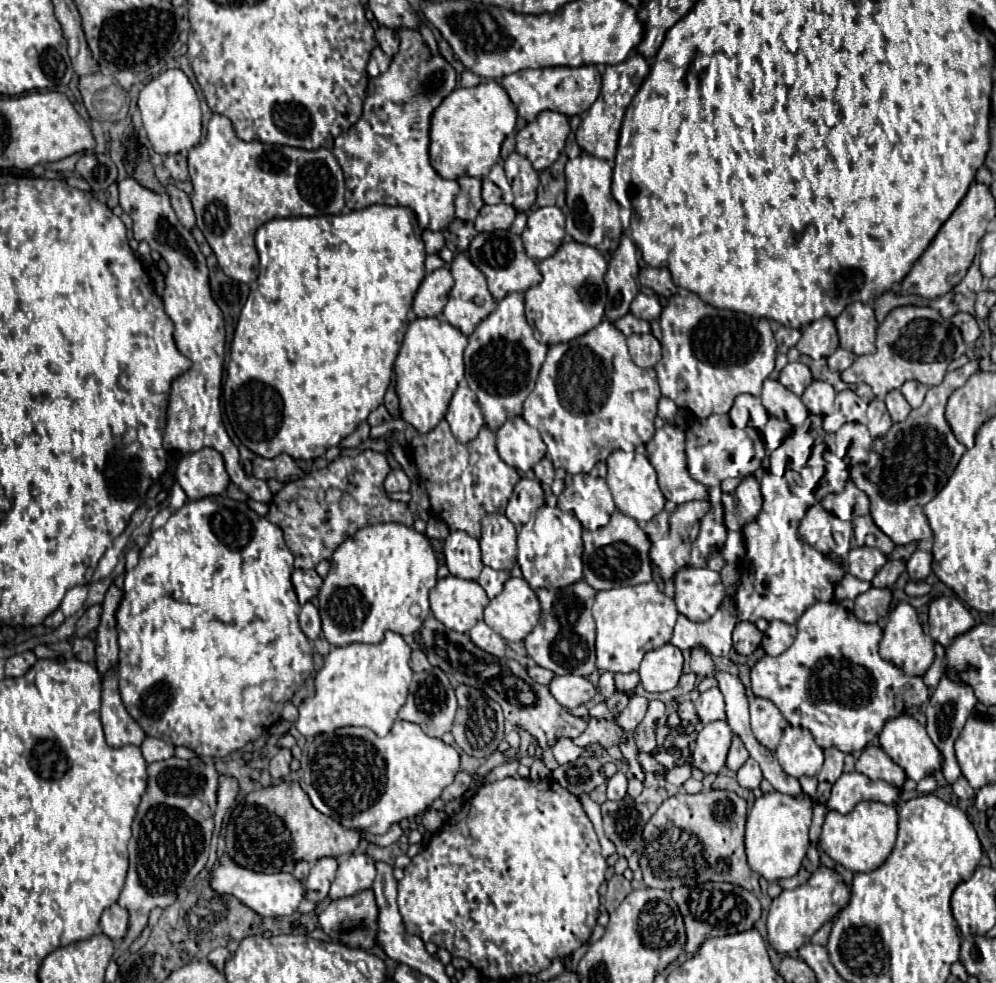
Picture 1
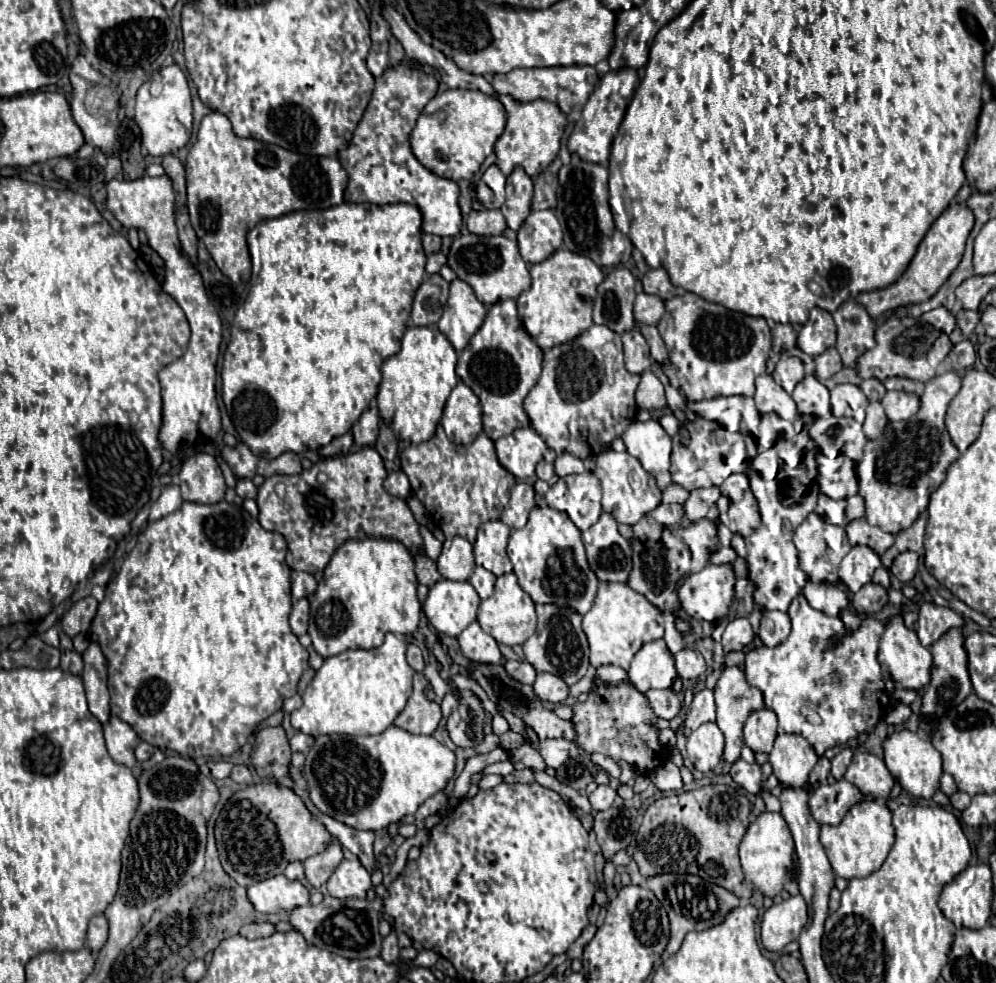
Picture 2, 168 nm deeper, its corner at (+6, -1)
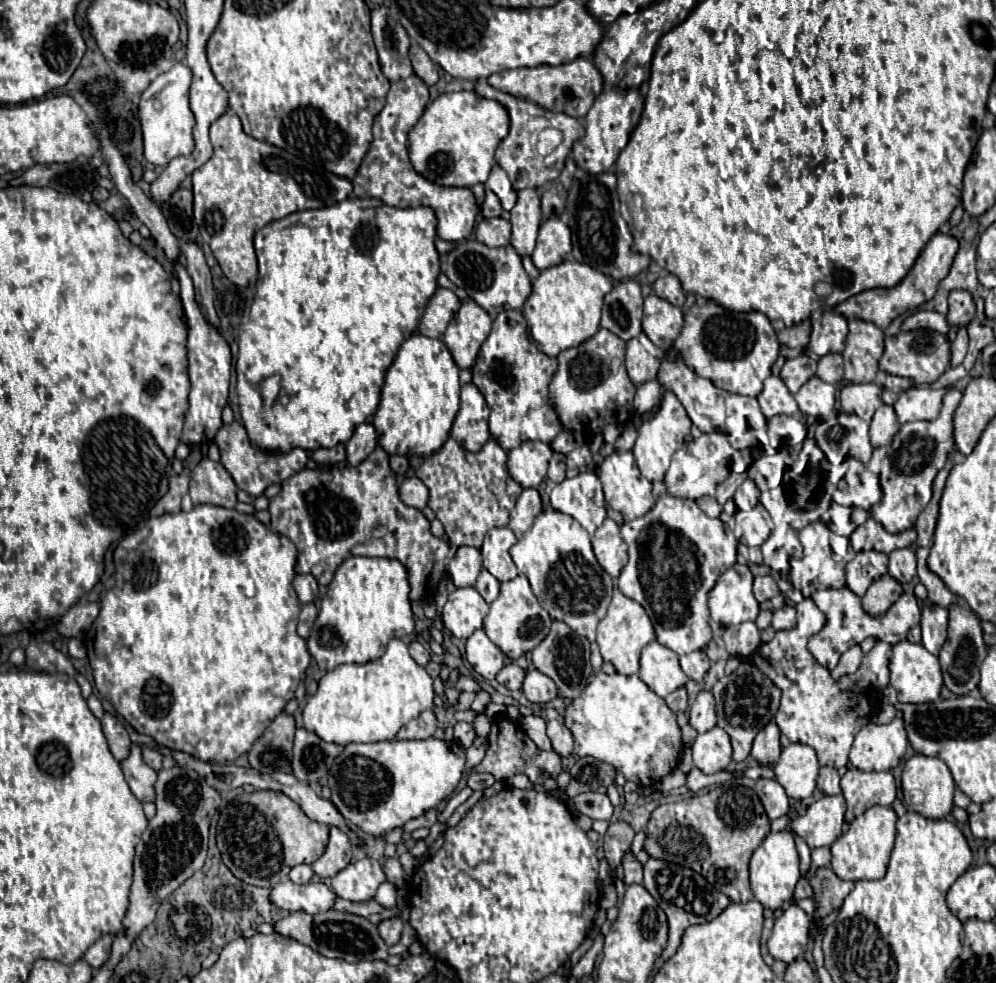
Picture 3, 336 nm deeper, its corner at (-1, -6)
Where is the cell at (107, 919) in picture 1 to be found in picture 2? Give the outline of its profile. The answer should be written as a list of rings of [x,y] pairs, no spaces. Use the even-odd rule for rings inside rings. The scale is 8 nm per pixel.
[[[95,916],[95,918],[91,918],[91,922],[89,922],[87,948],[91,950],[93,956],[97,956],[105,942],[107,942],[107,918],[105,918],[105,916]]]

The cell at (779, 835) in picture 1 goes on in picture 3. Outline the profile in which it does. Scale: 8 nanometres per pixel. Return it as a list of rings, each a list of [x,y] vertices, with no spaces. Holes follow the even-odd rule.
[[[770,831],[750,859],[750,887],[754,899],[768,909],[778,909],[794,893],[800,879],[800,859],[790,831]]]

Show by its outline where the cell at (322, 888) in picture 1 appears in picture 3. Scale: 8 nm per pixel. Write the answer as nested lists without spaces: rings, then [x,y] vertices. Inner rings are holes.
[[[332,827],[330,843],[328,843],[324,855],[312,863],[312,871],[322,879],[334,877],[338,871],[342,871],[350,863],[350,857],[352,857],[352,845],[350,845],[346,833]]]

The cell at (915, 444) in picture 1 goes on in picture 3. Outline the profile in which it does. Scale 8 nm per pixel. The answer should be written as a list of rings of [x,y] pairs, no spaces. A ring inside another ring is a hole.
[[[952,387],[944,395],[944,405],[934,421],[912,421],[904,423],[898,431],[898,445],[896,439],[888,447],[874,449],[872,461],[868,469],[880,477],[882,487],[882,501],[872,505],[870,515],[888,531],[888,533],[902,533],[912,529],[920,511],[932,499],[932,483],[940,469],[946,465],[948,455],[954,451],[954,425],[952,417],[962,399],[962,393]]]

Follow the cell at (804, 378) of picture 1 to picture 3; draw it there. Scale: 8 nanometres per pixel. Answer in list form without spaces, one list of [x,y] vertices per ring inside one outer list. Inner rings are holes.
[[[798,355],[794,359],[786,359],[780,379],[786,383],[790,393],[796,393],[808,379],[816,375],[816,361],[810,359],[808,355]]]

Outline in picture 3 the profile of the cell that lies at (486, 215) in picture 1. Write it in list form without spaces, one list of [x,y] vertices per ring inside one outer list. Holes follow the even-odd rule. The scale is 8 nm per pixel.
[[[502,217],[482,219],[476,227],[476,239],[488,247],[502,247],[510,243],[510,223]]]

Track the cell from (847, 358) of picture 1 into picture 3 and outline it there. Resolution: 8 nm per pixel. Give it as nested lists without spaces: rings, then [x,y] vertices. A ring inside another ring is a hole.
[[[830,353],[820,357],[818,361],[818,373],[822,381],[836,385],[844,377],[844,367],[842,367],[842,355],[840,353]]]

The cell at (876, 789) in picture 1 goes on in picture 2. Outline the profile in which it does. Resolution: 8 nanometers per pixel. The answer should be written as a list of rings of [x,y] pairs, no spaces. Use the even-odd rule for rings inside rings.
[[[837,780],[835,784],[819,786],[809,798],[811,816],[819,824],[837,826],[847,810],[861,800],[861,792],[847,780]]]

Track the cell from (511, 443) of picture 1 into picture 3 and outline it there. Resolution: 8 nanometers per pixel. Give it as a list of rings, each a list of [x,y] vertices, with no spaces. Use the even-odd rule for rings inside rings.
[[[524,441],[520,447],[508,451],[508,473],[522,487],[538,487],[548,469],[548,461],[554,455],[550,445],[542,441]]]

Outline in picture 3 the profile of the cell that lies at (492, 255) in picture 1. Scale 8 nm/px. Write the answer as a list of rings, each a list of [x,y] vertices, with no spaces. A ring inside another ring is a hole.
[[[464,239],[448,253],[446,275],[456,285],[466,289],[468,297],[474,299],[492,317],[504,309],[522,309],[524,301],[532,291],[532,281],[522,267],[522,259],[512,245],[506,247],[486,247],[476,239]]]

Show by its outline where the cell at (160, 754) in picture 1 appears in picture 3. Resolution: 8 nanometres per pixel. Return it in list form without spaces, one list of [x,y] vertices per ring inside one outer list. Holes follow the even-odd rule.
[[[144,747],[144,761],[154,769],[154,771],[160,771],[162,769],[162,753],[156,751],[156,749],[150,749],[150,747]]]

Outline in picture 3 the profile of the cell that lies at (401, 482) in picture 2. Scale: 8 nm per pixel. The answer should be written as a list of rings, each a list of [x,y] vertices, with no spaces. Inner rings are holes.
[[[408,477],[400,483],[400,499],[414,509],[424,509],[428,501],[428,487],[418,477]]]

